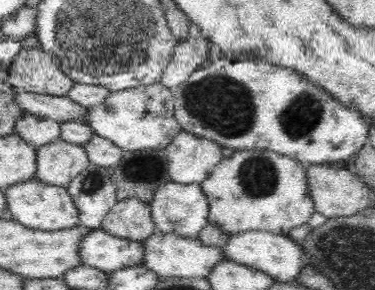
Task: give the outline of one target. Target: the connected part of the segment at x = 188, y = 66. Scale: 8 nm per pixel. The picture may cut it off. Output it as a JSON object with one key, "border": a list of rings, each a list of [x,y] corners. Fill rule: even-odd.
{"border":[[[203,35],[188,36],[185,40],[179,41],[160,82],[169,88],[185,83],[209,59],[209,42],[211,41]]]}

